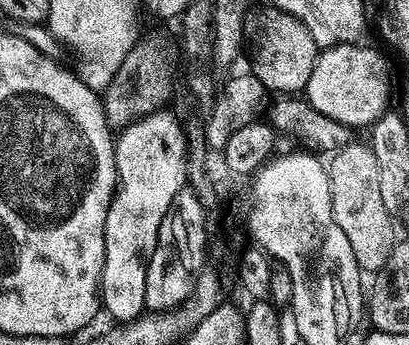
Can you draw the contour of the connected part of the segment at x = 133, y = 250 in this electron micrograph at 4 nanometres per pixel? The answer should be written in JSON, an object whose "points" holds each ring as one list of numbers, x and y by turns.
{"points":[[158,111,139,119,134,125,122,130,116,138,113,158,117,164,117,185,113,198,107,207,105,224,105,262,101,272,99,292,101,305,117,321,133,321,140,313,146,312,145,292,147,291,147,267,159,239,159,227,167,207,181,189,186,188,185,180,185,134,182,124,169,114]]}

